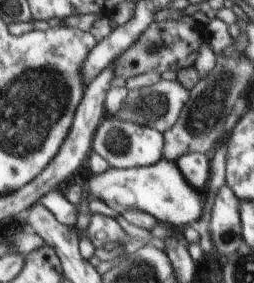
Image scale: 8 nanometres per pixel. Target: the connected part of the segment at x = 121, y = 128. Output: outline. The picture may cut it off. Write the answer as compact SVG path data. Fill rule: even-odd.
M105 116L92 141L91 150L105 158L110 167L127 169L150 166L163 158L165 138L163 133L149 126L124 121L120 117Z

